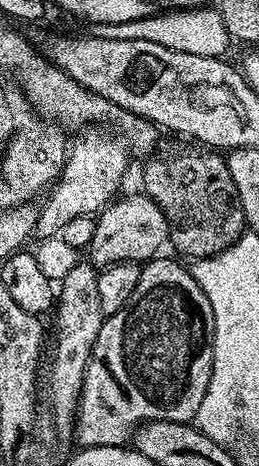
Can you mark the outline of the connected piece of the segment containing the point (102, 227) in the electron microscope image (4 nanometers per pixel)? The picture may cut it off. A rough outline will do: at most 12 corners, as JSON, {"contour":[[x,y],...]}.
{"contour":[[144,192],[95,218],[94,267],[158,257],[169,225]]}

